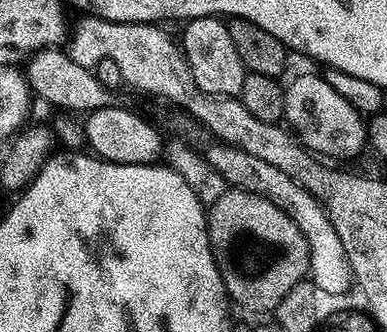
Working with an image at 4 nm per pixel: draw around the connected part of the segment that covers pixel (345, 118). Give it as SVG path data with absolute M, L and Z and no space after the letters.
M304 73L294 78L290 85L287 84L283 93L285 122L290 123L289 128L305 150L330 157L352 157L365 148L366 126L363 116L333 90L323 74Z

